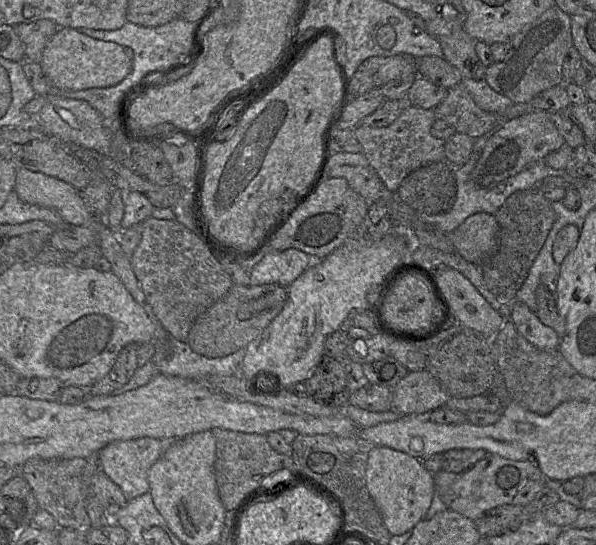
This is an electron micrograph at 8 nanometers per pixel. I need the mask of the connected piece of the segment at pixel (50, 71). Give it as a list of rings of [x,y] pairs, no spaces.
[[[59,28],[45,46],[40,66],[44,75],[57,87],[69,90],[110,87],[122,81],[132,69],[123,46],[93,39],[72,28]]]

